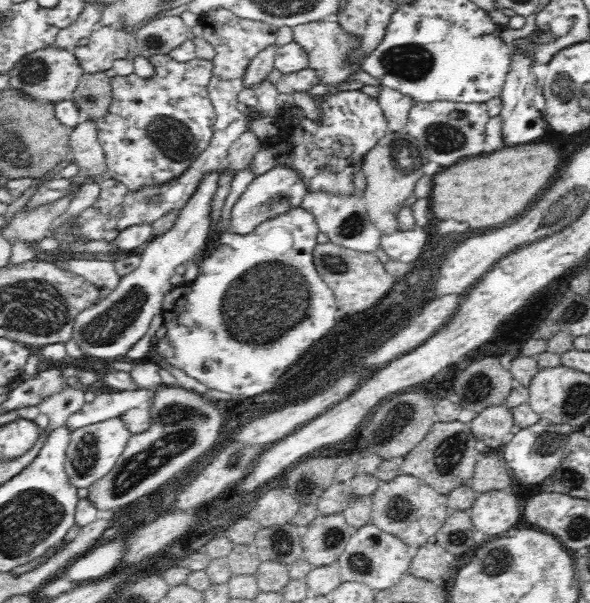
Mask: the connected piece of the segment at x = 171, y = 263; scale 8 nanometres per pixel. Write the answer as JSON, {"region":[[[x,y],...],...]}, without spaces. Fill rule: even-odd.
{"region":[[[219,172],[206,174],[192,198],[179,211],[176,222],[138,252],[141,257],[138,268],[120,277],[114,290],[107,291],[100,302],[76,316],[71,338],[79,345],[84,356],[108,358],[110,361],[126,356],[128,350],[148,332],[152,318],[156,314],[163,314],[166,295],[173,289],[170,278],[176,274],[176,267],[198,258],[200,250],[206,246],[210,228],[210,201],[217,187],[218,175]]]}

